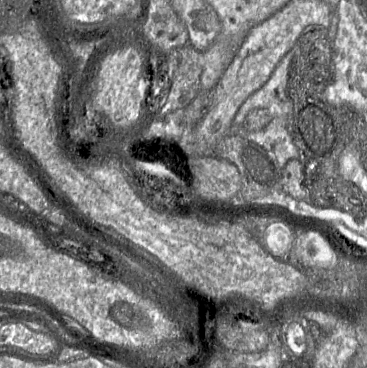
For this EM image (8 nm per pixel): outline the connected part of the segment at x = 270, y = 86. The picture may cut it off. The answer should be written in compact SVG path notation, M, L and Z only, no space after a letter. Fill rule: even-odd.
M298 43L282 57L268 81L242 103L233 119L232 133L229 133L244 137L248 141L266 150L269 155L274 156L280 168L283 168L289 160L298 159L299 157L298 149L292 137L293 104L287 95L290 66L294 55L297 54L299 54ZM257 108L268 110L272 115L272 119L262 130L254 132L247 131L244 129L245 118L250 111Z

